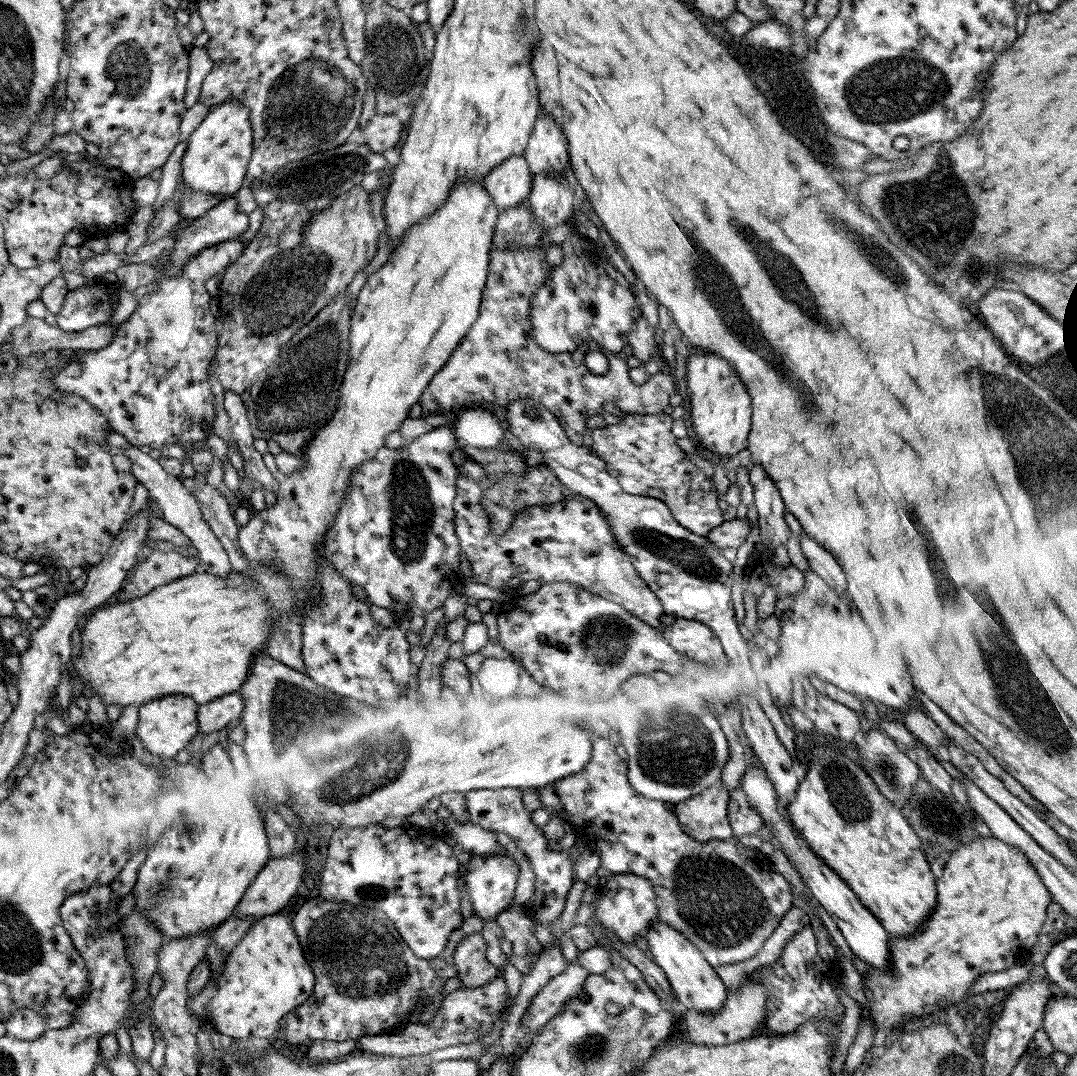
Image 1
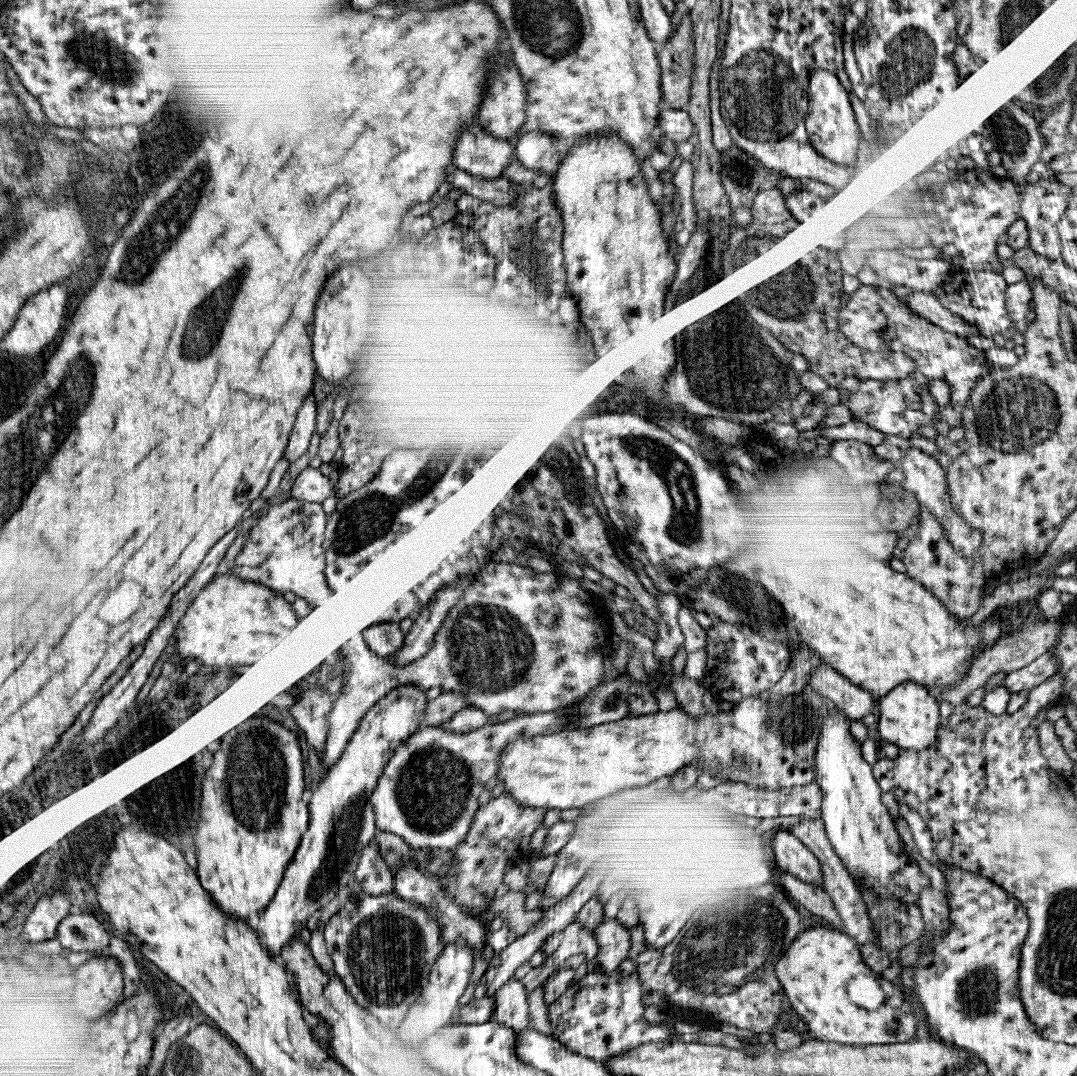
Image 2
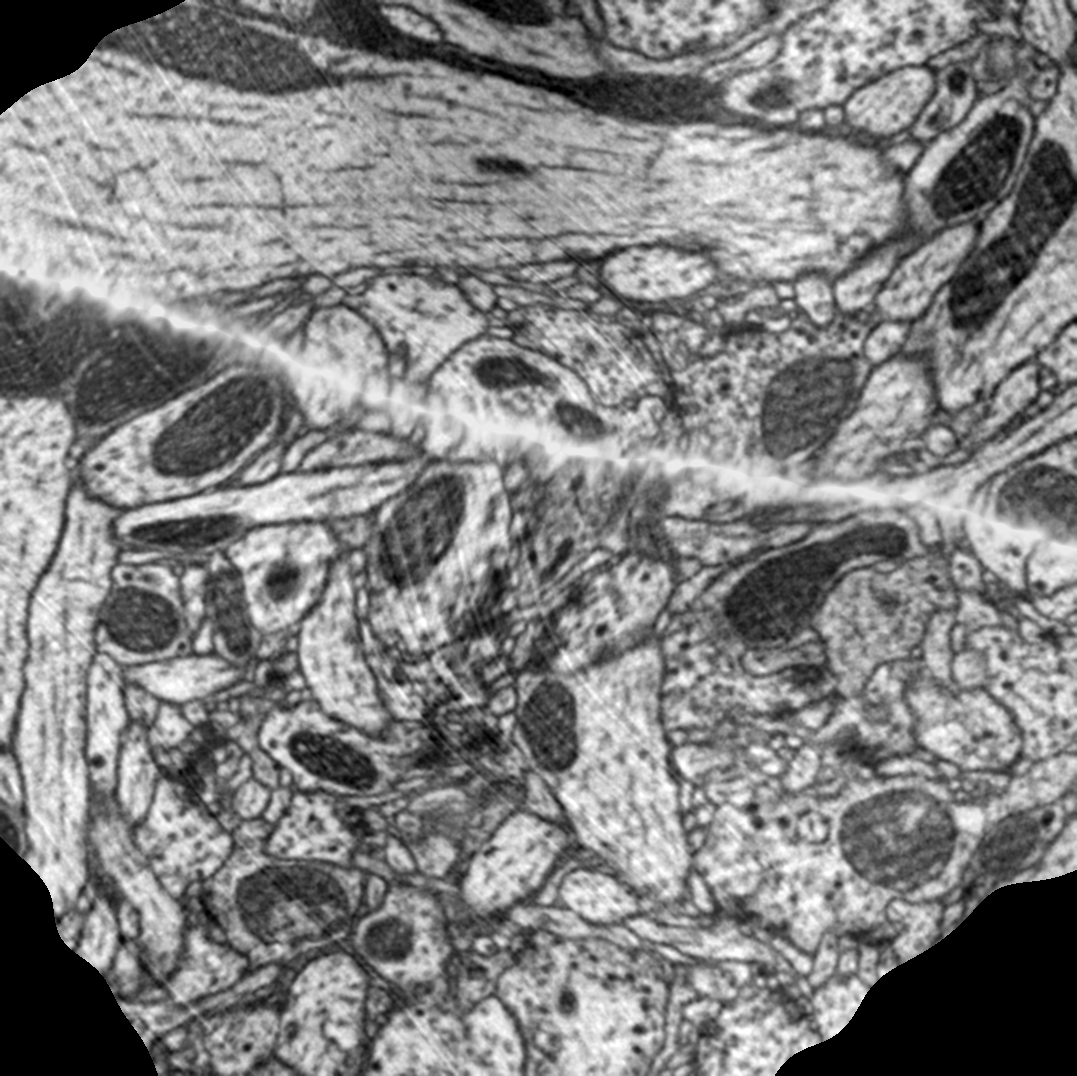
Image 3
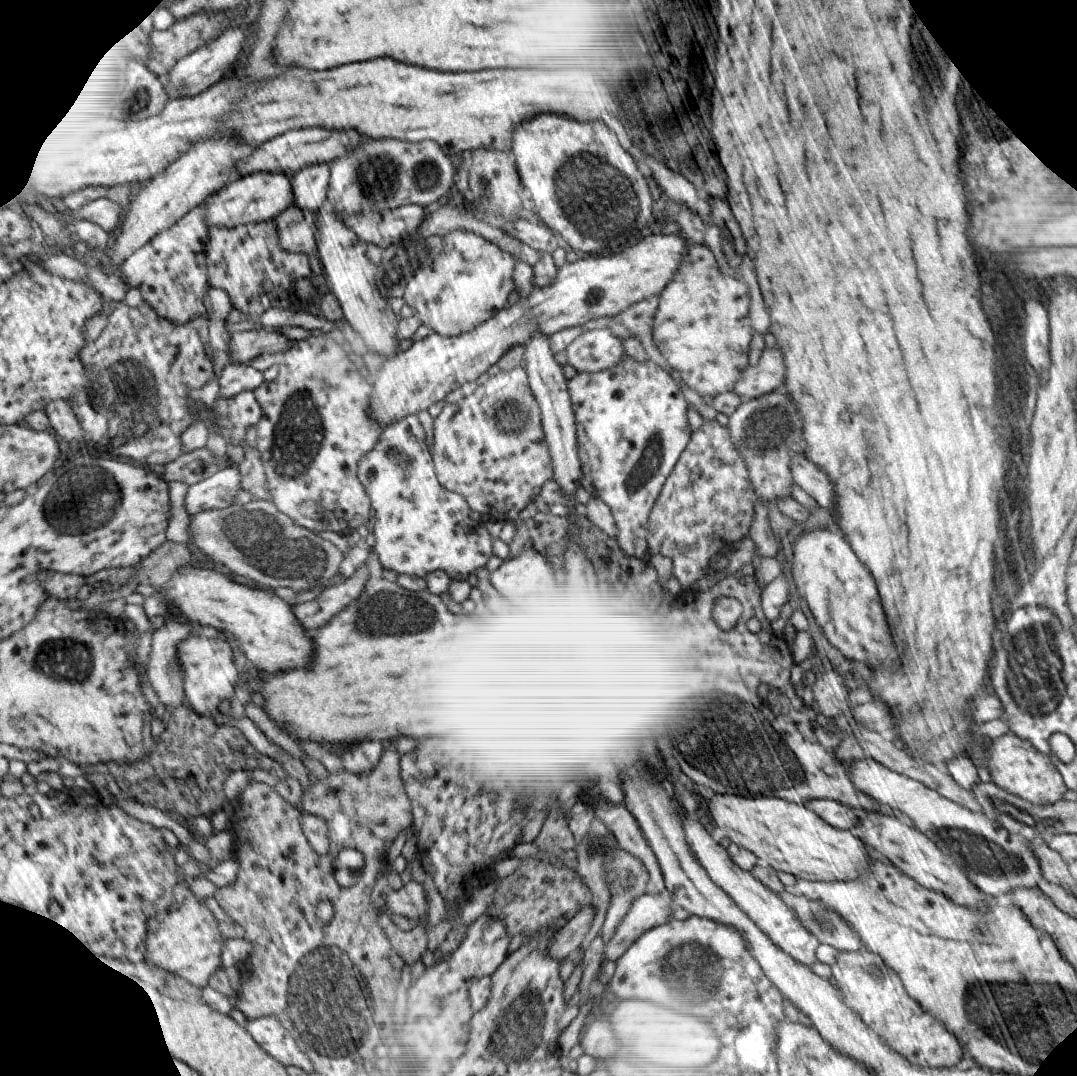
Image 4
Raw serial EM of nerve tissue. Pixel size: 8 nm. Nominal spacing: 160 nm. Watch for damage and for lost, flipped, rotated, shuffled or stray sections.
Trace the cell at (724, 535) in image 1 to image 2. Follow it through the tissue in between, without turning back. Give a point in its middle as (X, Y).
(310, 485)

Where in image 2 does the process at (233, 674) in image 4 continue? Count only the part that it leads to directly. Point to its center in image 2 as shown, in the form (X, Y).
(910, 716)

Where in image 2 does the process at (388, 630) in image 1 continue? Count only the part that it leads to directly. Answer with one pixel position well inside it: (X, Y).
(739, 661)

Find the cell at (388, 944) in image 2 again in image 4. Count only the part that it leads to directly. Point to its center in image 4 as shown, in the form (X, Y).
(379, 174)

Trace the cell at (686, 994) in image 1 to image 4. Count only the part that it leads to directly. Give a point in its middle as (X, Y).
(351, 278)

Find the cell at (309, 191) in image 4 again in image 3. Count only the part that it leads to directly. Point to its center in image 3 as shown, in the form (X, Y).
(141, 707)

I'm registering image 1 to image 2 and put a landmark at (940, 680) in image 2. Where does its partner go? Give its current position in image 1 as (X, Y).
(148, 676)

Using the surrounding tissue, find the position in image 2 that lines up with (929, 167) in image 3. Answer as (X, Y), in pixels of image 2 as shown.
(393, 6)

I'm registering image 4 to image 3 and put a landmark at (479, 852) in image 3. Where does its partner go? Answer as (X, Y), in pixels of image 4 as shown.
(207, 567)

